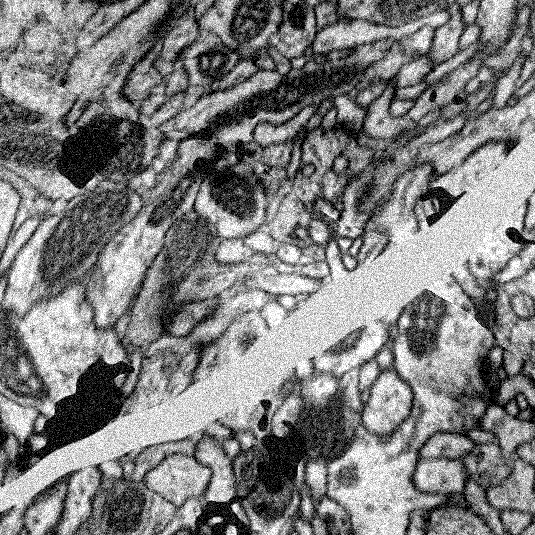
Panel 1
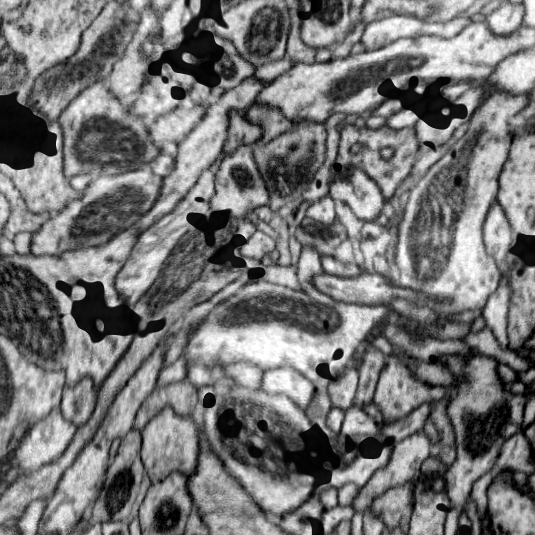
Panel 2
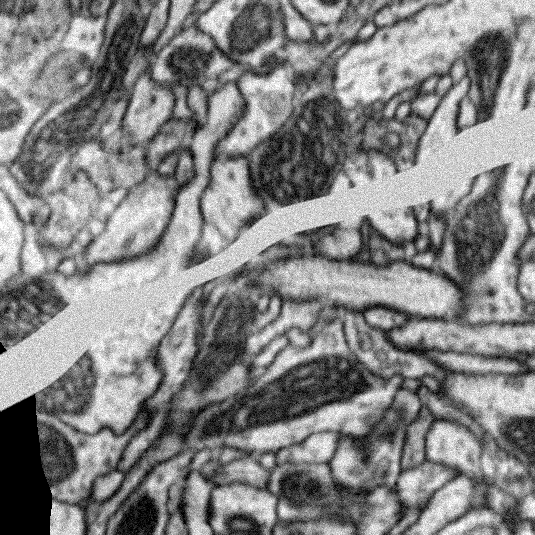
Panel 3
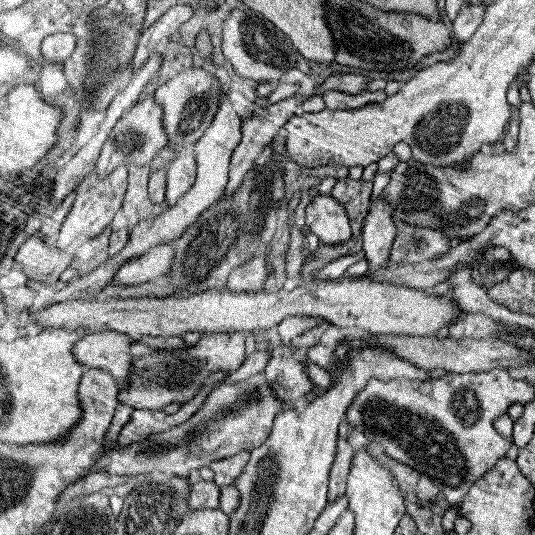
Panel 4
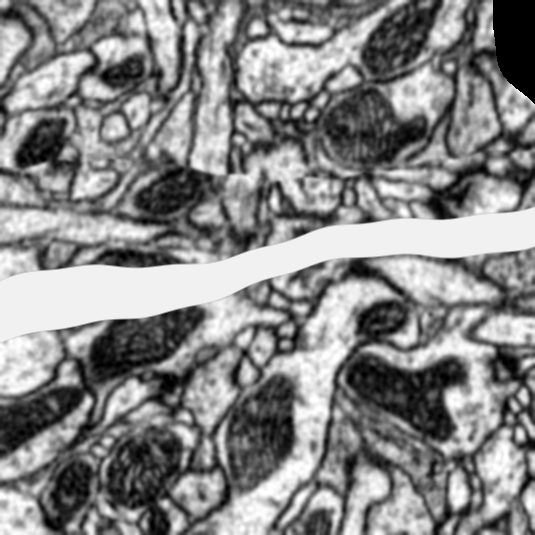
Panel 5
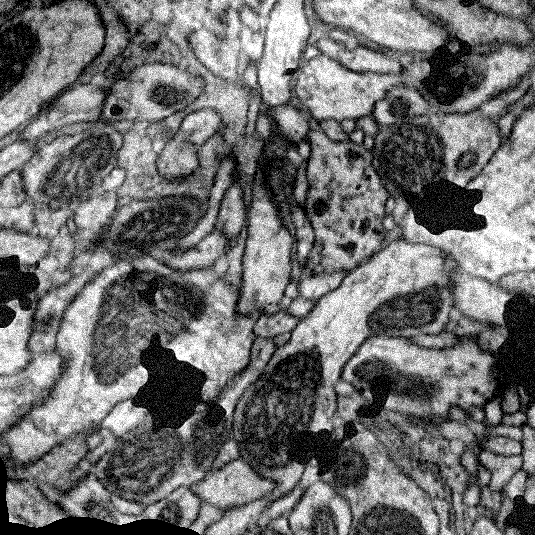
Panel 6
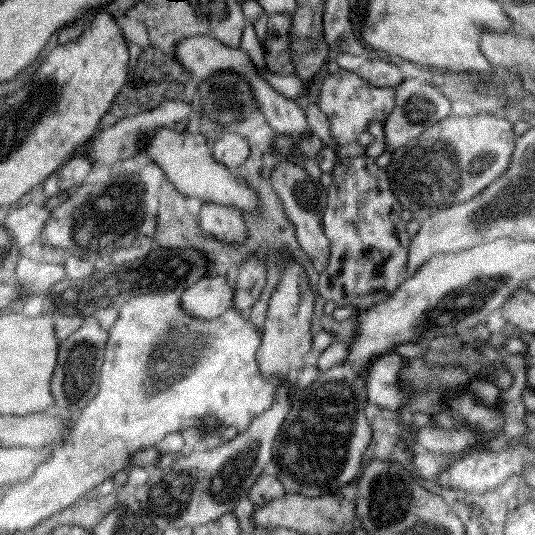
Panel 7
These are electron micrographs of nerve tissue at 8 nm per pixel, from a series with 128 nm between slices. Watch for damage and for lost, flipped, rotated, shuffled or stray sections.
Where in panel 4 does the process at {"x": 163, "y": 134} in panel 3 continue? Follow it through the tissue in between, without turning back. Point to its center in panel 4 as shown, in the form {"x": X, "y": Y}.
{"x": 92, "y": 254}

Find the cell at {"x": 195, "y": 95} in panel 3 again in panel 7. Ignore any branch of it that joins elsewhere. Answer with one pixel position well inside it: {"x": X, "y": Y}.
{"x": 227, "y": 225}

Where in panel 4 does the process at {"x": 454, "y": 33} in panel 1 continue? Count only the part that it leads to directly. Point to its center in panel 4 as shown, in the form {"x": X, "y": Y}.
{"x": 471, "y": 16}

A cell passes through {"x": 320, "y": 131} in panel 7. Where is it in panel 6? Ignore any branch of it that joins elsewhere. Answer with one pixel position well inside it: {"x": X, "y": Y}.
{"x": 349, "y": 203}

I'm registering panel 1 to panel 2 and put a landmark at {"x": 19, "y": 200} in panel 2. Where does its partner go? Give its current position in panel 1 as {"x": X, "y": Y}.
{"x": 30, "y": 192}

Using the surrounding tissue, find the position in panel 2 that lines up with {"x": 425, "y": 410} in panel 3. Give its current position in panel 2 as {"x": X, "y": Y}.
{"x": 379, "y": 367}

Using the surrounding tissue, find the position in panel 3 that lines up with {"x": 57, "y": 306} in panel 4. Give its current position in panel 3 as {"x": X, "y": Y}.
{"x": 117, "y": 236}

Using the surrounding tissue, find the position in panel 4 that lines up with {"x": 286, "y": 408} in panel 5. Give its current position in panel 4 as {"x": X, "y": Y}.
{"x": 295, "y": 450}

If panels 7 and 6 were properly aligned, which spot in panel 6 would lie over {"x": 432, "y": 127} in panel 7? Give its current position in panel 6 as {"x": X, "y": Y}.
{"x": 410, "y": 116}

